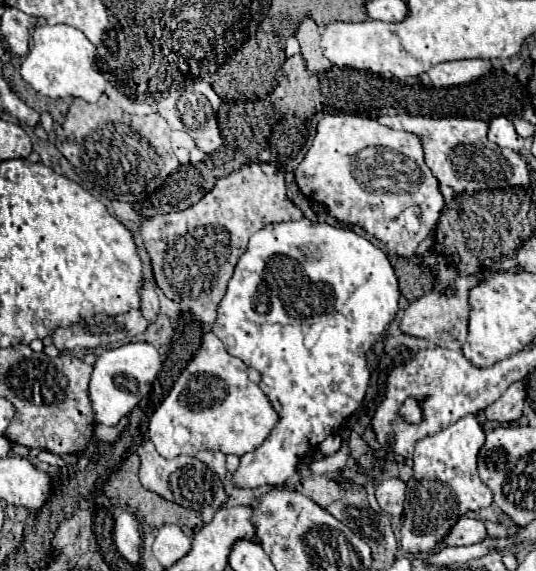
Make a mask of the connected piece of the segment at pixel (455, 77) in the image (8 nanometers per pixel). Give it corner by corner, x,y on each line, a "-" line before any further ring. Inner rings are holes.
455,60
455,62
443,62
433,66
427,74
435,88
445,86
457,86
457,84
469,84
485,76
493,68
491,60

